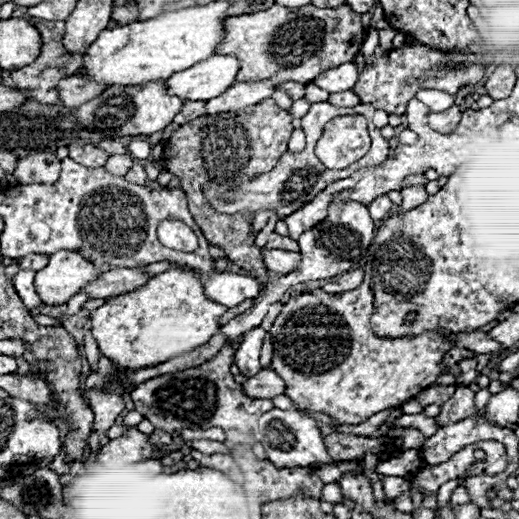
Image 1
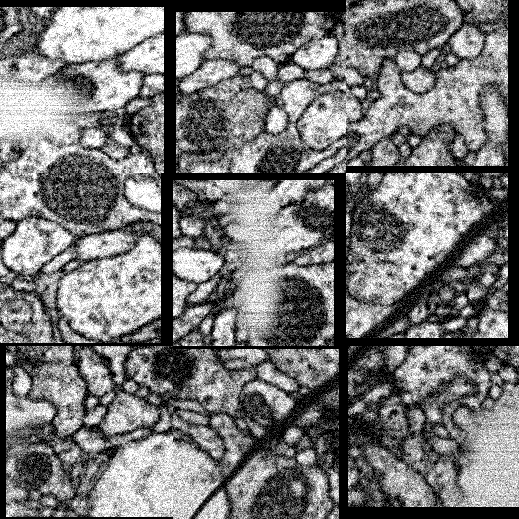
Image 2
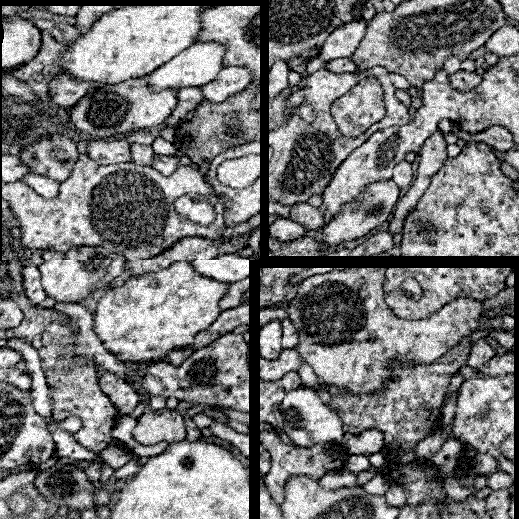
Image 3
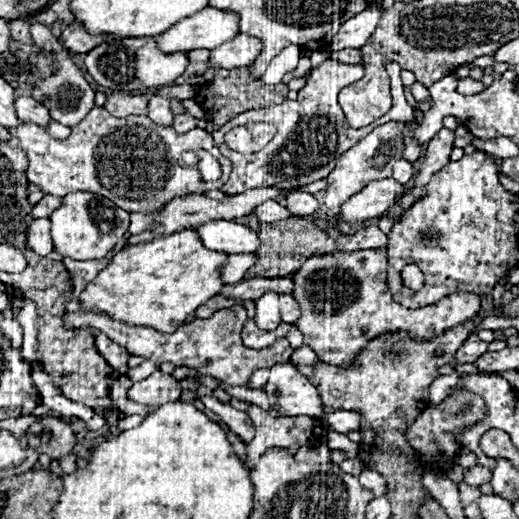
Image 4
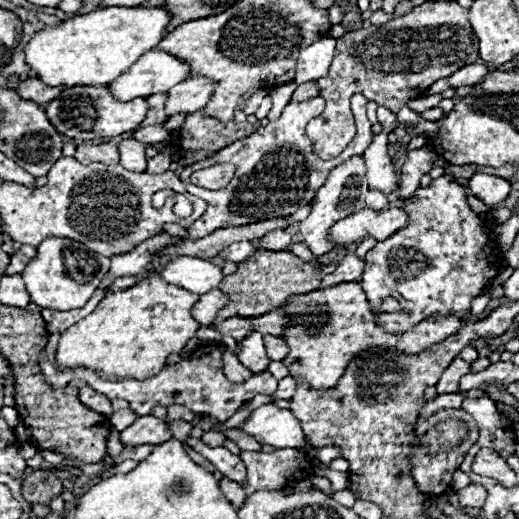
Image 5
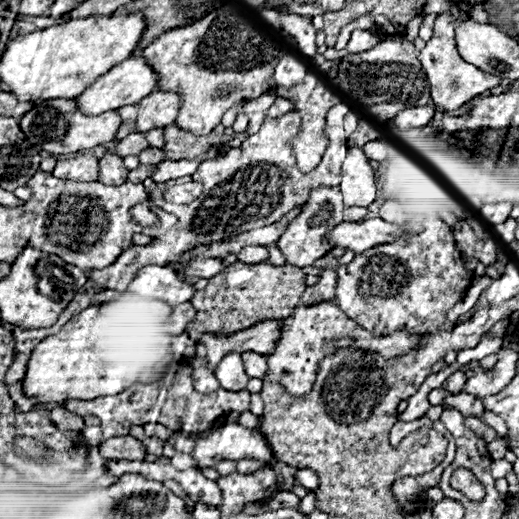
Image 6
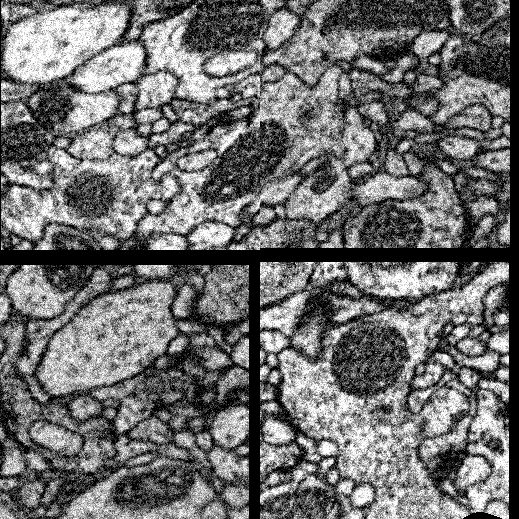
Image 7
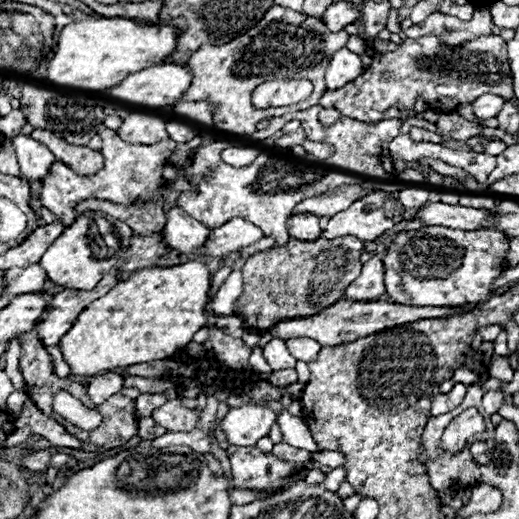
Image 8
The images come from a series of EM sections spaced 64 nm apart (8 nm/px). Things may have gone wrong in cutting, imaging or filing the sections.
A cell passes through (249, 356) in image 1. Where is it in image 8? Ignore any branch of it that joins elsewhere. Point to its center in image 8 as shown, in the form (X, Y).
(277, 354)

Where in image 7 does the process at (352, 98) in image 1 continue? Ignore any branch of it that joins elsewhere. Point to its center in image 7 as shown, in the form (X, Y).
(273, 74)

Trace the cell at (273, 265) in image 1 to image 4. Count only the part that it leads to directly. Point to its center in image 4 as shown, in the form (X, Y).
(270, 212)

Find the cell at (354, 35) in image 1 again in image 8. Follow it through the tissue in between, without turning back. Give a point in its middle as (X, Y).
(285, 45)

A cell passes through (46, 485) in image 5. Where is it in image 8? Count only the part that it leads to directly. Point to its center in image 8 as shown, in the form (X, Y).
(40, 461)

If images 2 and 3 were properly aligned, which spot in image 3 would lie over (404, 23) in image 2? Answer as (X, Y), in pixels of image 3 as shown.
(448, 24)

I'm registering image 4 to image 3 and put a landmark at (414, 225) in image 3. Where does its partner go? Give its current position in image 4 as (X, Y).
(408, 221)

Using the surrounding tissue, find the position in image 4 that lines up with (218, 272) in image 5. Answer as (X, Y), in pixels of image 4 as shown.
(241, 234)

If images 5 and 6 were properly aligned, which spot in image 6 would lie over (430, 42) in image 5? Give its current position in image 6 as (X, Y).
(383, 80)

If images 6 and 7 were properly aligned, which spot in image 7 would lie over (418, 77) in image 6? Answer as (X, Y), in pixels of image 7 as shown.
(436, 0)

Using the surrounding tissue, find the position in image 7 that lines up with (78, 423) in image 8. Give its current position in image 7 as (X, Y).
(61, 449)

